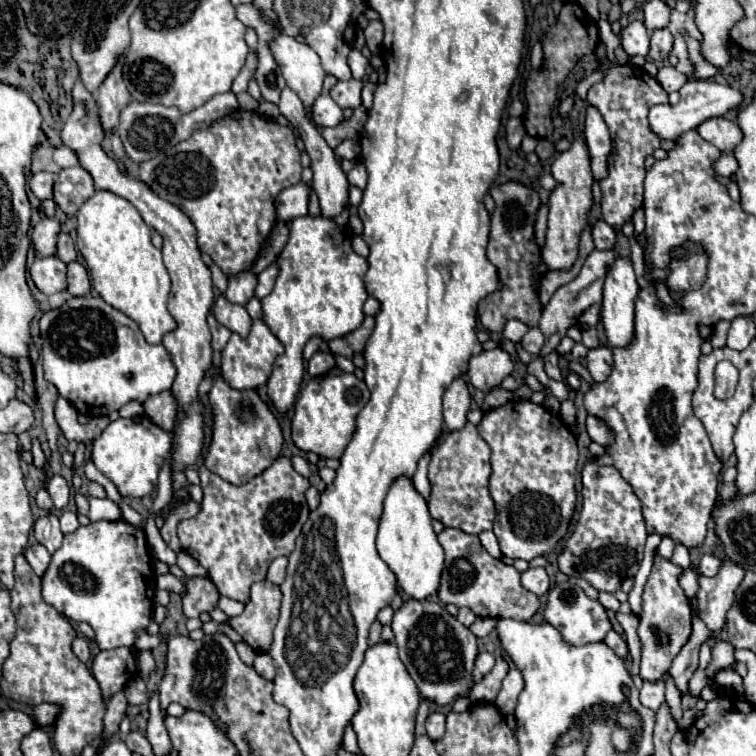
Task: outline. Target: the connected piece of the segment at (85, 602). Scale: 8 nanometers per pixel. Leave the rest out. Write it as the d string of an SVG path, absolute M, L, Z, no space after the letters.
M126 520L116 522L92 522L80 526L76 532L66 534L62 546L52 554L52 562L42 576L42 596L60 614L74 622L88 622L96 632L100 650L116 646L134 646L138 630L144 630L152 620L154 604L154 566L152 554L146 544L146 536L140 528L134 528Z

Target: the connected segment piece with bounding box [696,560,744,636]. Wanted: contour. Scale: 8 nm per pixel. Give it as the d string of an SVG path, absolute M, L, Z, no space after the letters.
M724 560L720 572L714 578L700 576L698 616L710 628L712 636L718 636L726 624L726 614L734 604L734 592L744 578L744 570Z

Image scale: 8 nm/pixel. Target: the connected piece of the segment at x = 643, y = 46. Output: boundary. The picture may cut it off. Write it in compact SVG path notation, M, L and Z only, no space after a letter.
M630 22L622 32L620 32L620 42L622 48L626 50L628 56L646 56L648 54L648 32L642 22Z

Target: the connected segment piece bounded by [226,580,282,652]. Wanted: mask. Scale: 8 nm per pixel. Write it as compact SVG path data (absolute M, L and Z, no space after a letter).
M266 580L256 582L252 584L244 612L228 618L226 624L238 630L256 652L266 652L272 644L272 630L280 616L280 598L280 588L276 584Z

